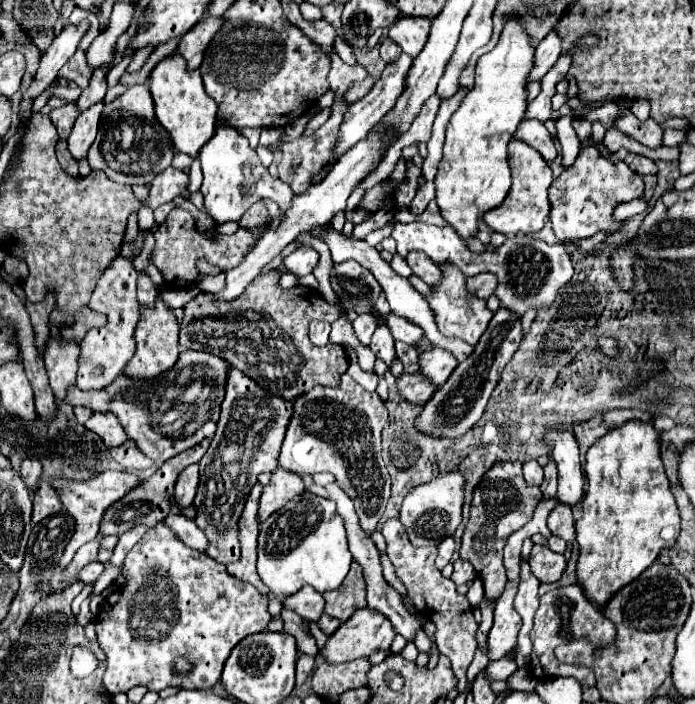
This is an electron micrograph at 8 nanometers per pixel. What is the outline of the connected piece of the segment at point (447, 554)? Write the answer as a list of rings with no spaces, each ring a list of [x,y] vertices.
[[[453,537],[443,539],[443,541],[439,543],[437,551],[439,551],[439,553],[437,553],[435,565],[437,565],[437,569],[443,569],[443,567],[451,561],[451,555],[453,555],[453,551],[455,551],[455,541],[453,541]]]

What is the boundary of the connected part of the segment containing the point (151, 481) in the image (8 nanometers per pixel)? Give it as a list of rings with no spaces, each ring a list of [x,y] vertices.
[[[209,439],[201,441],[199,445],[195,445],[189,451],[183,451],[179,457],[173,457],[171,461],[165,461],[155,471],[155,475],[151,475],[141,485],[137,485],[131,493],[127,493],[127,497],[121,497],[119,501],[115,501],[115,505],[111,505],[111,509],[107,509],[107,513],[103,515],[103,525],[99,525],[99,529],[103,531],[103,535],[121,535],[121,533],[125,533],[127,529],[131,529],[131,527],[135,527],[139,523],[143,523],[147,527],[153,527],[157,521],[163,521],[169,515],[169,511],[171,511],[171,503],[169,503],[171,497],[169,495],[173,495],[173,483],[175,483],[175,479],[185,469],[185,465],[199,463],[201,457],[205,455],[207,447],[209,447]]]

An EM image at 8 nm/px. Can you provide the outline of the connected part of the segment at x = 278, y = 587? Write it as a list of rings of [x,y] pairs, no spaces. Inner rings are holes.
[[[301,493],[295,499],[291,499],[285,507],[275,511],[269,519],[265,519],[259,525],[259,541],[257,541],[257,573],[263,579],[263,583],[273,591],[275,597],[285,599],[293,593],[297,593],[301,587],[311,585],[319,593],[337,589],[353,561],[349,549],[347,549],[347,533],[345,533],[345,521],[337,513],[337,507],[333,501],[311,495],[311,493]]]

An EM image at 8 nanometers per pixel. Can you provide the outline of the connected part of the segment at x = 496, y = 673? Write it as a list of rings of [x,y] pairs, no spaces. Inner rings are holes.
[[[505,656],[497,661],[490,661],[485,671],[491,681],[508,679],[518,669],[514,656]]]

